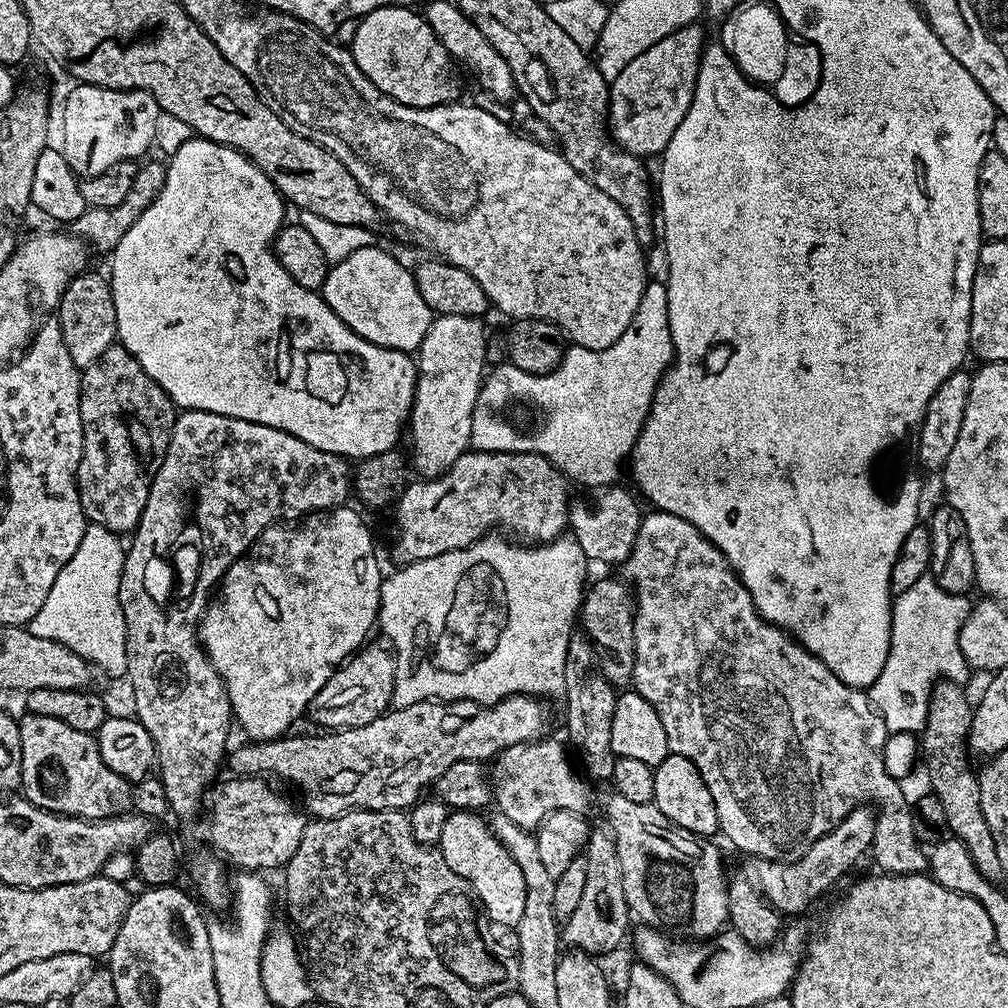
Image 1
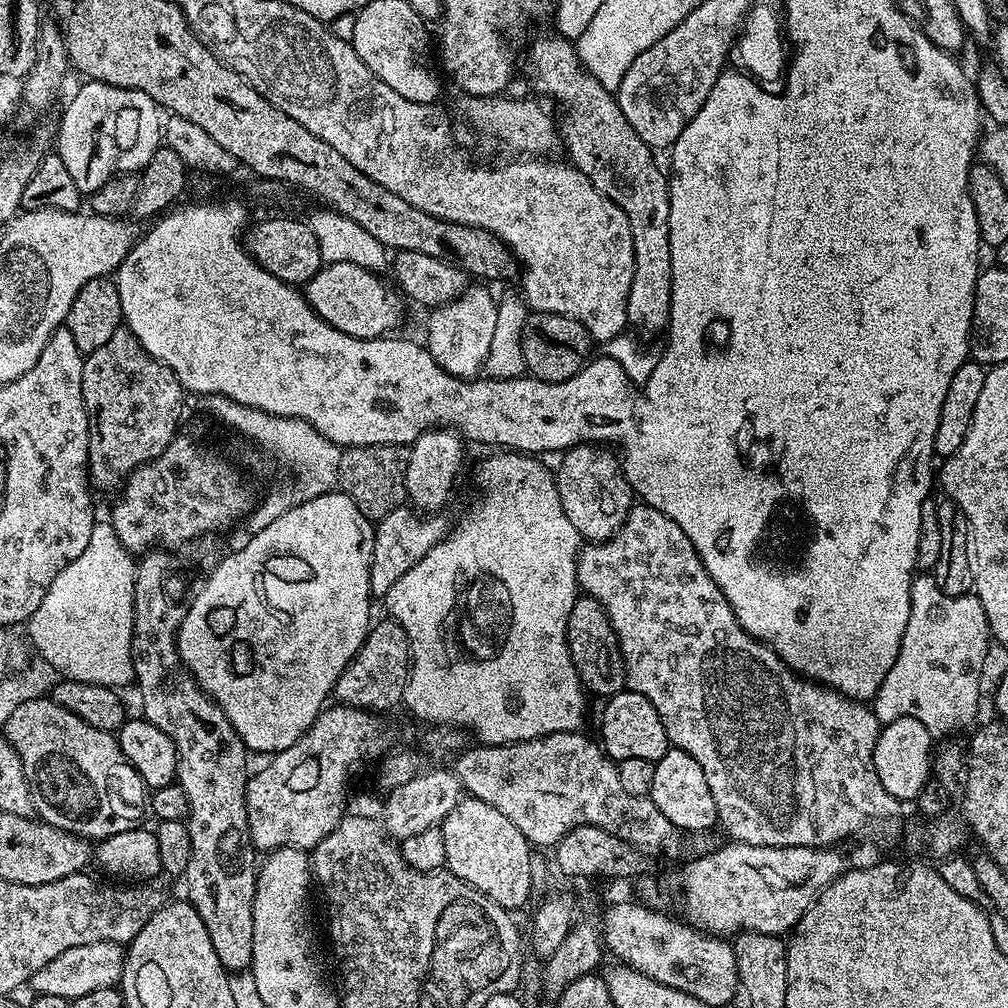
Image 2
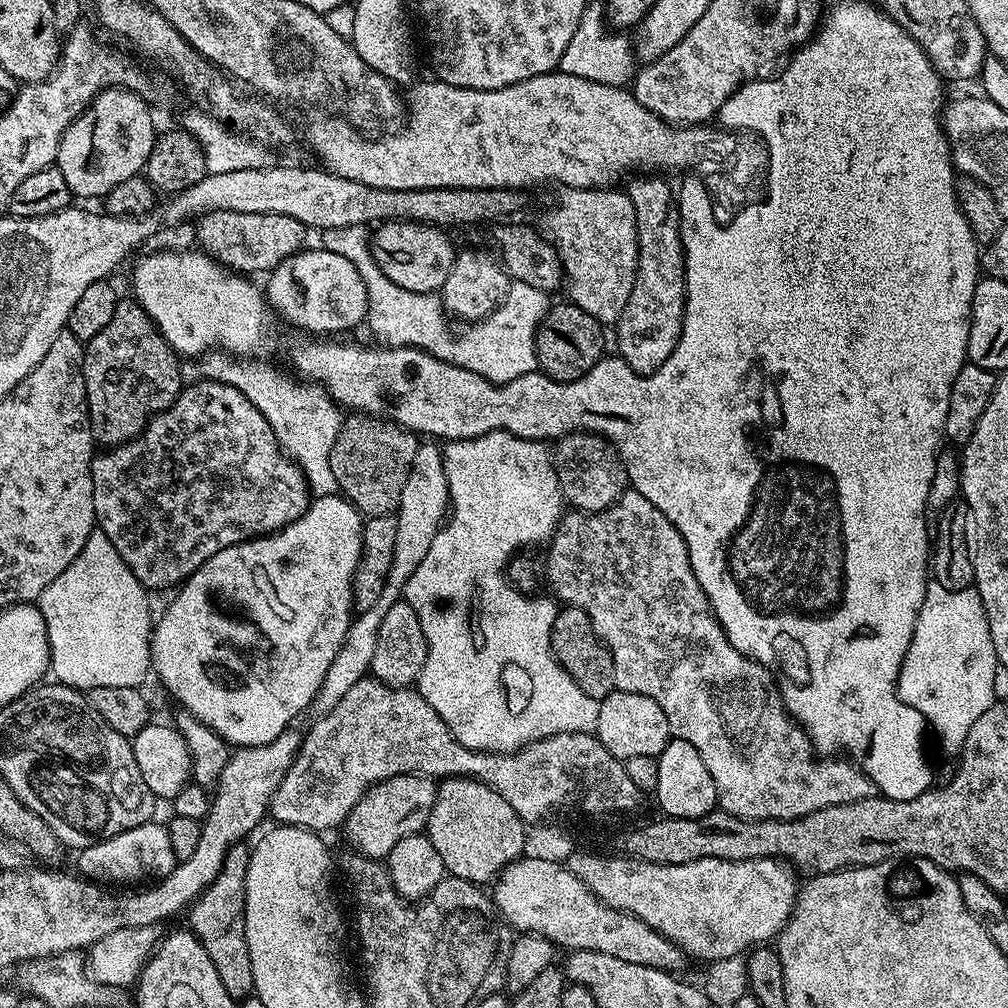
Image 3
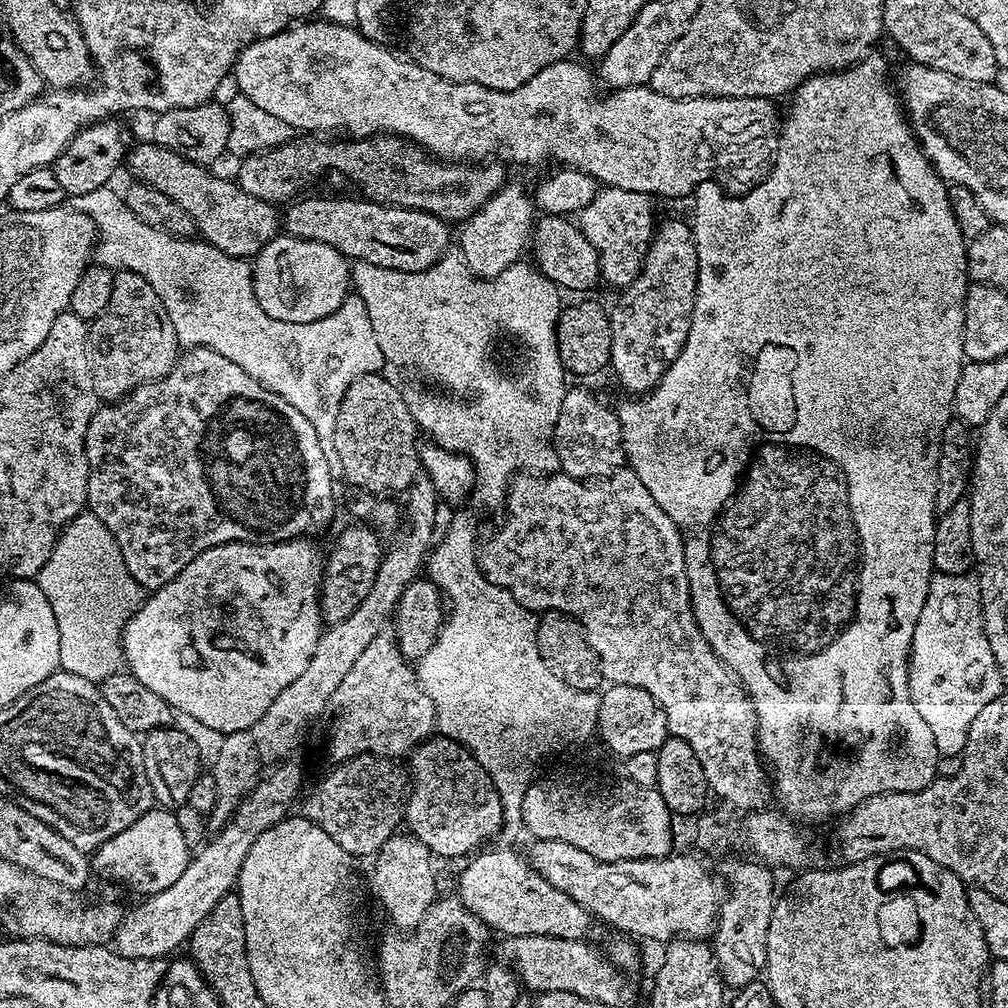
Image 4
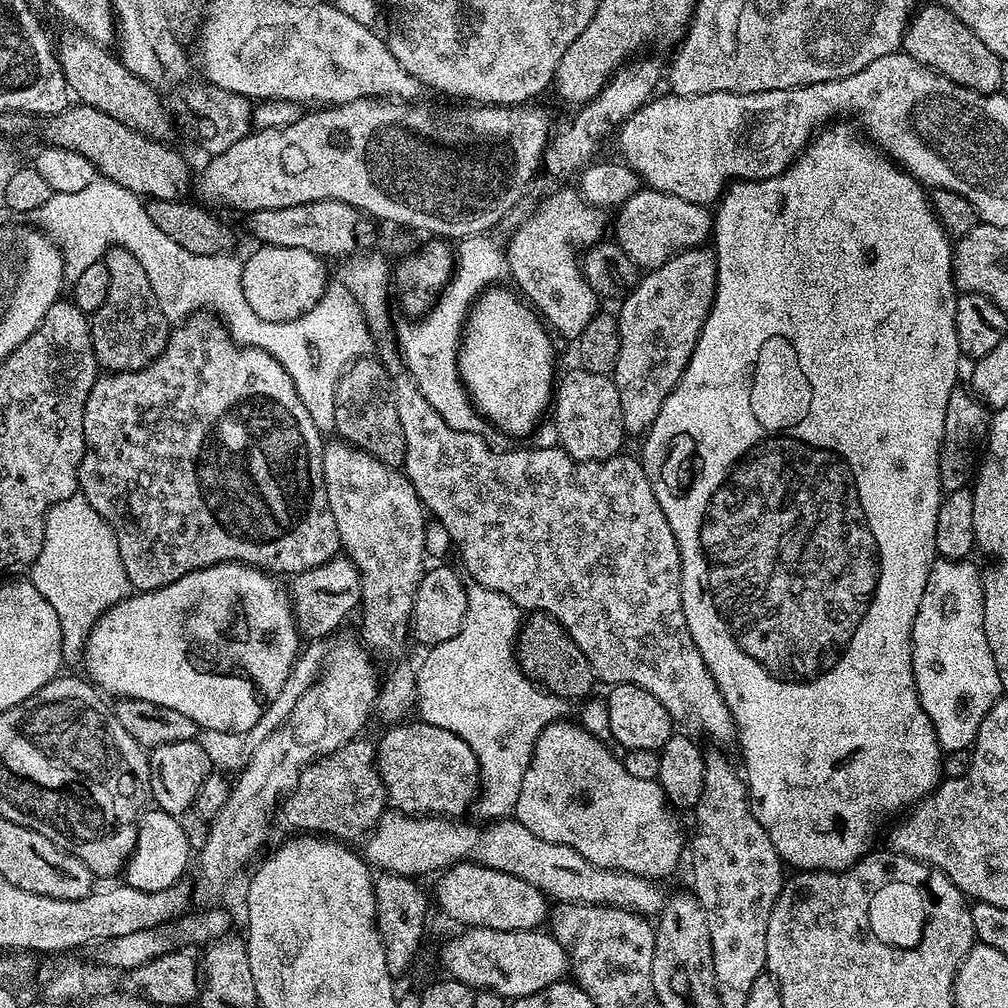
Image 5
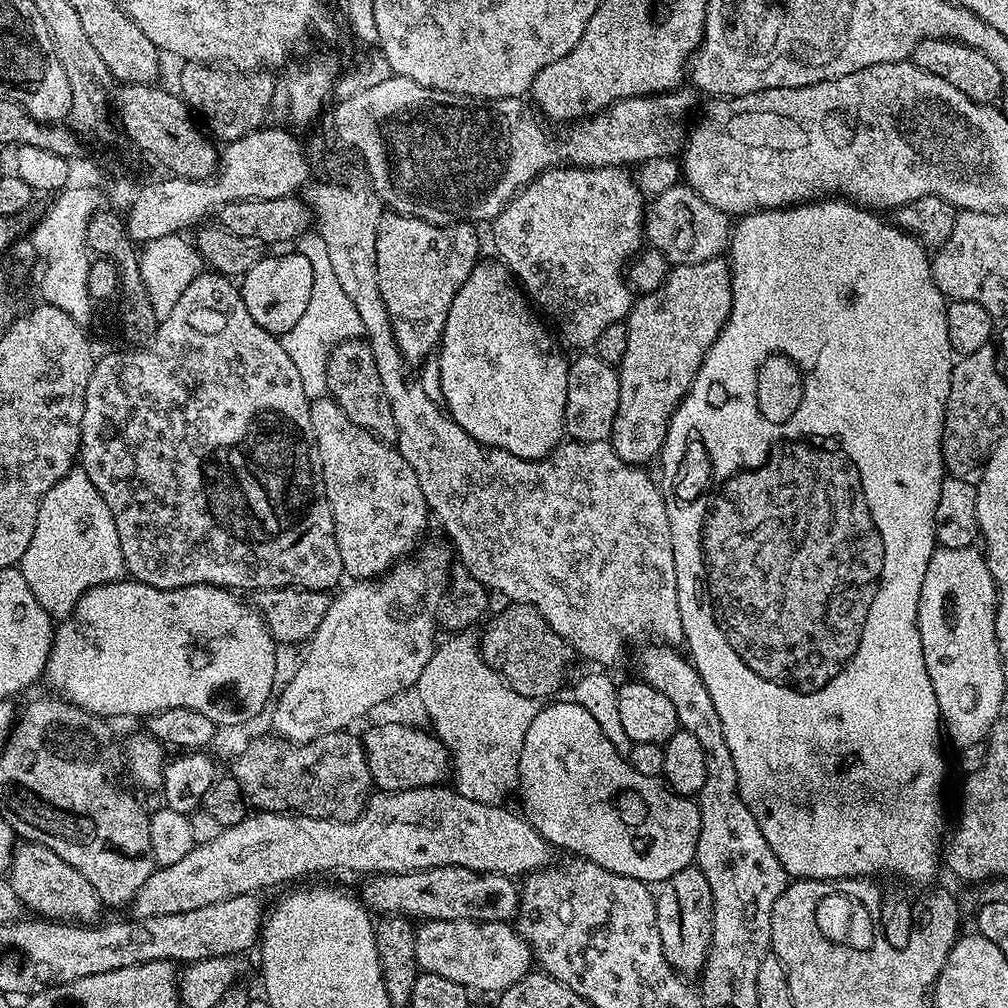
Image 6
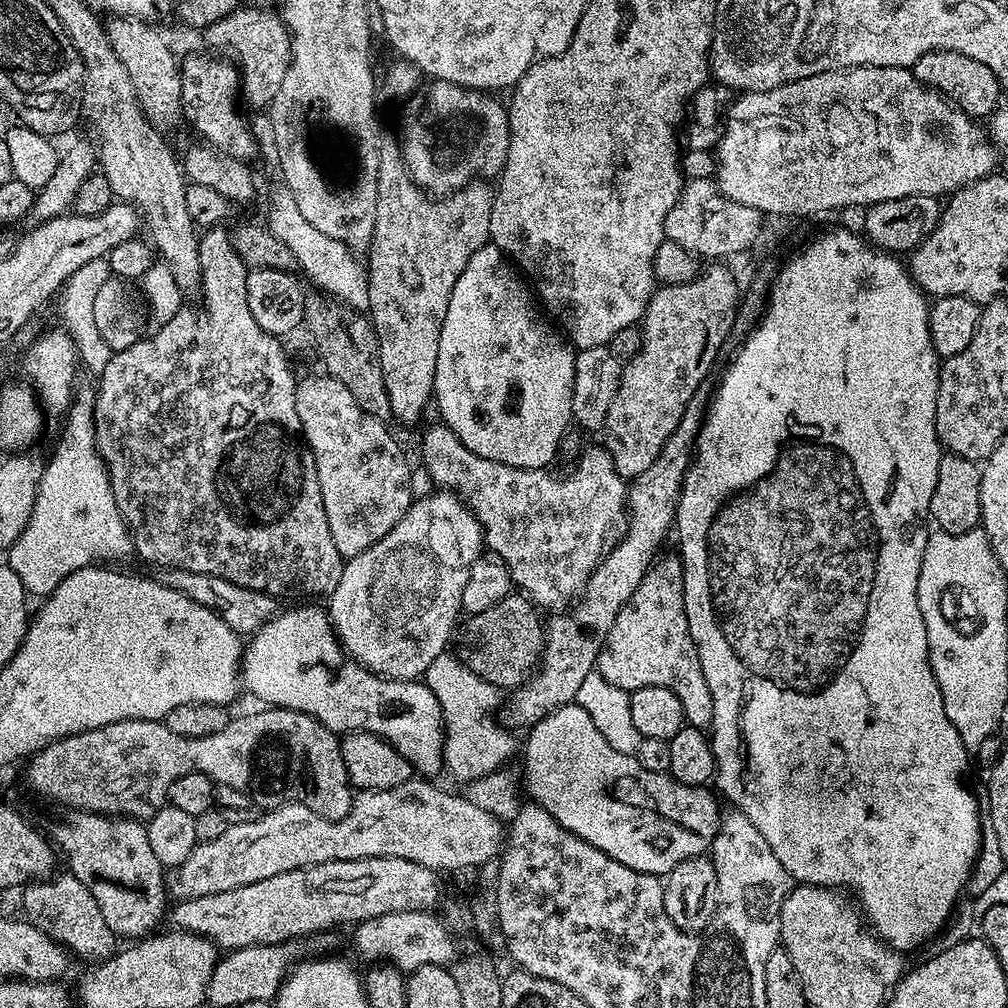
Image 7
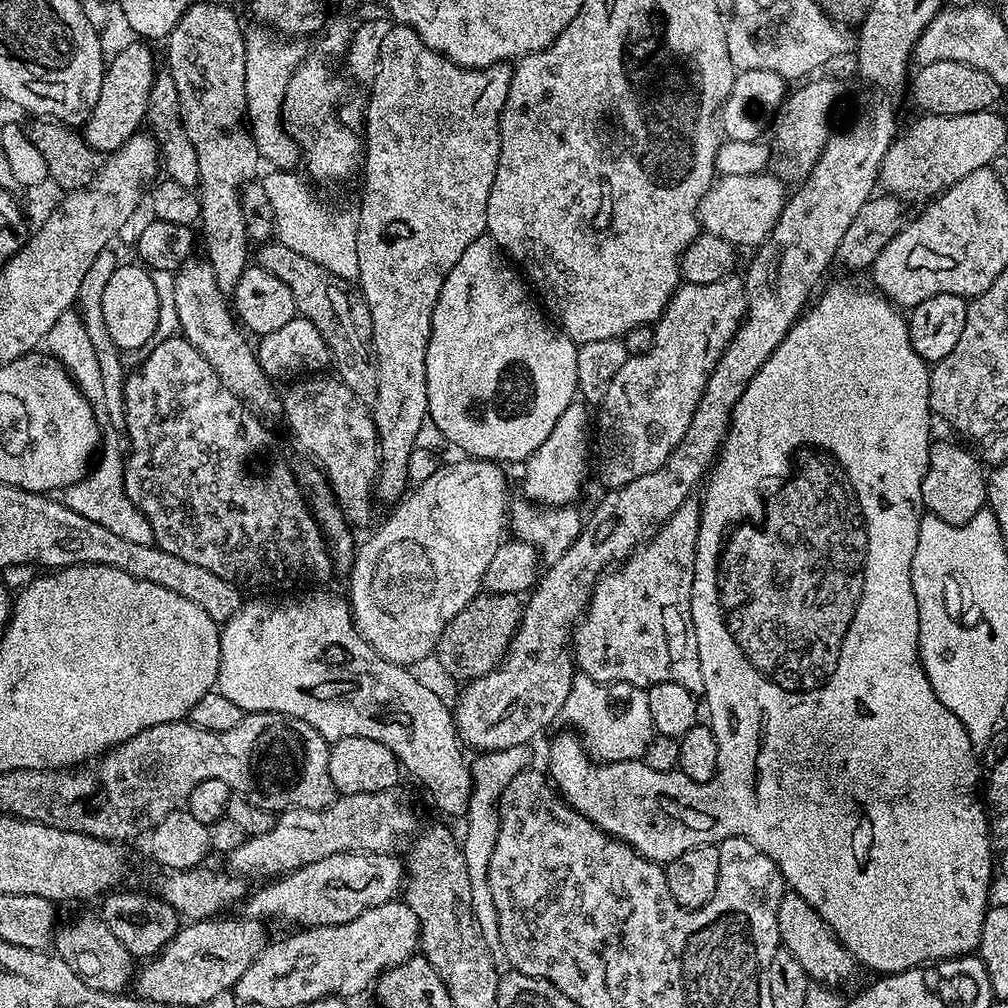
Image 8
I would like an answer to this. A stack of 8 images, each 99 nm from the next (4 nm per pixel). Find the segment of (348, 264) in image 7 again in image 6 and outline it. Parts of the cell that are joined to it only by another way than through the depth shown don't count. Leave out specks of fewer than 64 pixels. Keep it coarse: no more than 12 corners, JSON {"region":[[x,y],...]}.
{"region":[[318,232],[297,239],[313,287],[283,333],[310,398],[328,392],[333,348],[363,333]]}

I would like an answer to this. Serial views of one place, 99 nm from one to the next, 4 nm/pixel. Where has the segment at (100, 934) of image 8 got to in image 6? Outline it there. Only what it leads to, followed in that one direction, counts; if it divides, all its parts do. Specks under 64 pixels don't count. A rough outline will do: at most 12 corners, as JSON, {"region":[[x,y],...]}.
{"region":[[17,843],[8,885],[40,918],[92,922],[94,886],[54,850]]}

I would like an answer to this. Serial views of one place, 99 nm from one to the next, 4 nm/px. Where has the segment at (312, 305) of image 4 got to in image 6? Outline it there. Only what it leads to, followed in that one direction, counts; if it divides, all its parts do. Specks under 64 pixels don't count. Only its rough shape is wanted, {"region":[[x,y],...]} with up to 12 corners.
{"region":[[302,253],[265,255],[239,290],[262,330],[306,314],[313,283]]}

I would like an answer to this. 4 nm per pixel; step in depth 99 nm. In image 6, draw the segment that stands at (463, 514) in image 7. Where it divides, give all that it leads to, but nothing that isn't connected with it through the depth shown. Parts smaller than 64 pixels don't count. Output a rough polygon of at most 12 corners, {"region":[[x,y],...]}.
{"region":[[449,549],[328,602],[271,731],[305,744],[415,689]]}

